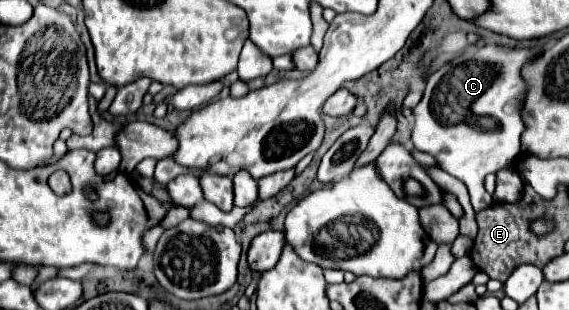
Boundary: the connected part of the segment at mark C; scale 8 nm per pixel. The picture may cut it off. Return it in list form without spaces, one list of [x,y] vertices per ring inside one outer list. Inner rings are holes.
[[[501,44],[471,46],[427,78],[423,98],[413,108],[415,132],[411,140],[415,148],[433,156],[441,170],[467,186],[475,212],[491,206],[485,176],[513,166],[521,156],[519,138],[525,130],[521,106],[527,92],[521,70],[541,52],[539,48],[507,48]],[[515,98],[517,112],[505,112]]]

